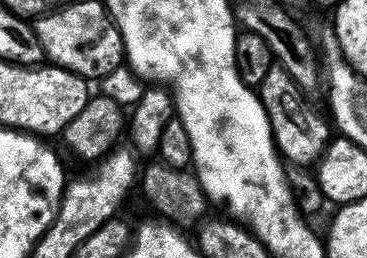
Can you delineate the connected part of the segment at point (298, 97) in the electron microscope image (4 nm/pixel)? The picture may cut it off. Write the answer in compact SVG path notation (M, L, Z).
M273 67L258 89L259 100L265 106L267 117L271 123L271 133L275 136L275 147L288 165L318 165L322 160L327 145L332 139L332 125L322 120L313 109L307 108L305 93L299 89L297 82L289 78L289 74L281 67Z

